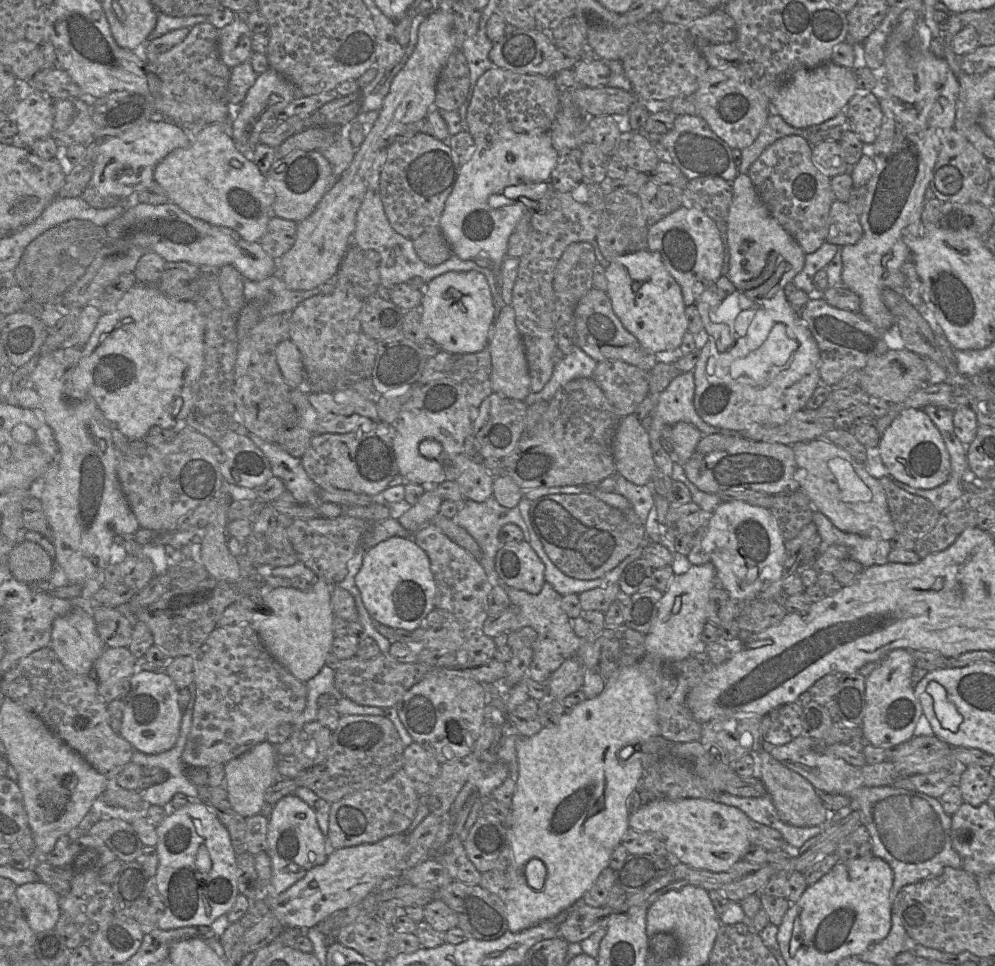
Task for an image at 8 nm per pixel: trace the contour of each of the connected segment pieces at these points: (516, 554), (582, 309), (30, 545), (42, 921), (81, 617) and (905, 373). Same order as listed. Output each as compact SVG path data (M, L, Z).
M528 542L503 544L495 556L495 569L504 585L538 594L545 583L545 565Z
M591 288L576 305L574 318L576 346L595 361L621 360L645 371L651 371L657 363L655 353L643 348L636 337L620 322L606 292Z
M27 540L17 543L5 560L13 577L25 584L49 578L55 566L39 544Z
M41 881L17 886L16 896L31 929L36 933L55 929L61 916L60 896Z
M73 607L69 613L53 621L49 647L66 669L76 674L89 675L93 663L106 645L97 633L93 616L81 607Z
M907 349L888 350L870 360L861 372L859 386L869 397L879 397L889 404L902 402L916 389L931 385L927 383L928 371L924 358Z

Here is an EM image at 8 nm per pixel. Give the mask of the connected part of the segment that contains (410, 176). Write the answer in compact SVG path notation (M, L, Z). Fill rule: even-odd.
M417 133L411 138L397 137L387 148L387 159L382 166L379 181L380 198L391 227L410 240L416 239L428 228L438 227L460 166L448 141L442 142L427 133Z

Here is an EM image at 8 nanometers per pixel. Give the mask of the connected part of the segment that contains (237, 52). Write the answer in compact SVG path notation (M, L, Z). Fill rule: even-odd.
M238 20L219 30L220 61L230 69L250 61L252 35L248 24Z

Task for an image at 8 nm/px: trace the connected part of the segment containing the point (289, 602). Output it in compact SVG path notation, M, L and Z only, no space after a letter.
M317 578L308 590L293 587L271 589L265 584L260 584L259 589L264 610L253 614L251 626L269 654L298 680L307 682L325 665L335 637L331 585Z

